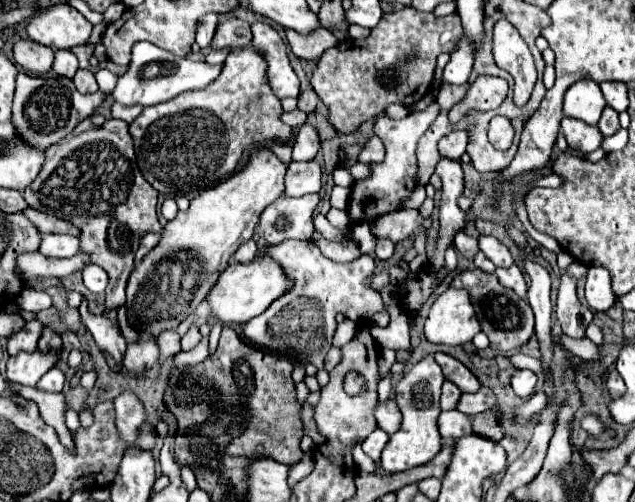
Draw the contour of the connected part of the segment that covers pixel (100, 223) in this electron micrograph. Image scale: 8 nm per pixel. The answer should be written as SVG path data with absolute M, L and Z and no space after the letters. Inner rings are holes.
M86 118L70 136L46 150L44 166L38 178L24 190L24 200L30 208L48 212L80 228L80 250L88 252L90 262L110 274L104 302L106 310L122 306L126 302L124 288L134 268L140 238L148 232L162 232L156 214L158 192L142 178L136 166L128 124L110 118L102 126L94 126ZM114 200L122 202L112 206Z

